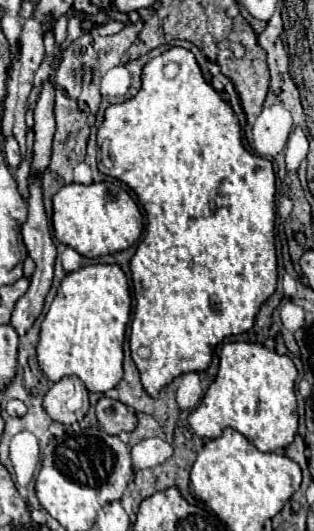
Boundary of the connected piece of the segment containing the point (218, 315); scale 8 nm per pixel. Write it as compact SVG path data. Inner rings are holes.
M171 47L169 51L151 59L141 71L141 89L137 91L137 95L123 101L123 103L107 107L107 111L103 115L103 123L97 131L97 143L103 143L103 139L111 141L109 155L111 155L113 167L107 169L103 163L99 163L99 171L123 181L125 185L129 185L135 191L135 195L137 195L137 199L143 205L145 215L147 215L147 235L143 237L143 241L137 247L137 253L131 259L133 293L135 293L137 305L135 305L135 315L133 315L133 321L131 321L129 345L131 345L133 361L135 361L135 365L137 365L137 369L143 377L143 387L147 389L147 393L151 393L151 397L155 397L155 393L159 393L159 389L163 389L163 385L171 383L179 375L189 373L189 371L205 371L211 363L215 347L225 337L249 331L255 323L255 315L257 315L259 307L275 293L275 287L277 287L277 255L275 237L273 236L275 215L277 215L275 213L275 173L273 173L273 165L271 165L269 159L253 155L243 147L239 119L233 113L231 105L225 103L221 99L221 95L213 89L213 85L205 79L199 63L195 61L195 55L189 49L183 49L183 47ZM169 61L175 61L181 67L179 75L173 77L173 79L167 79L165 73L163 73L163 67Z

